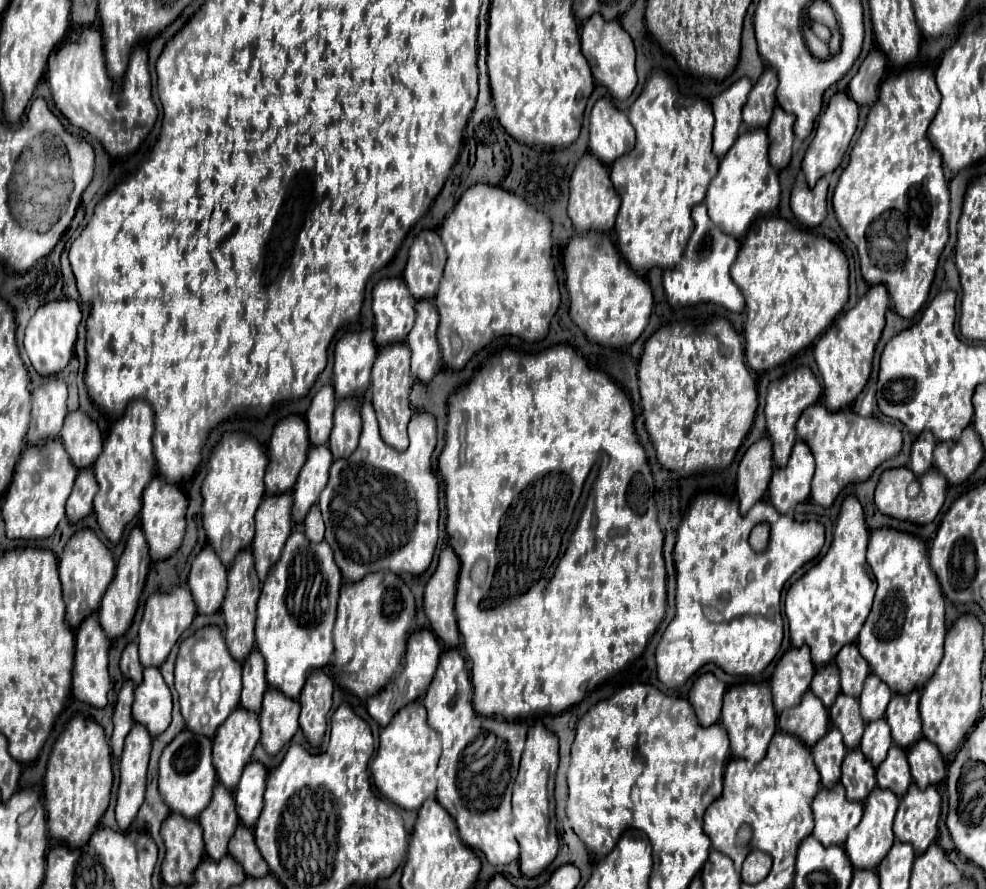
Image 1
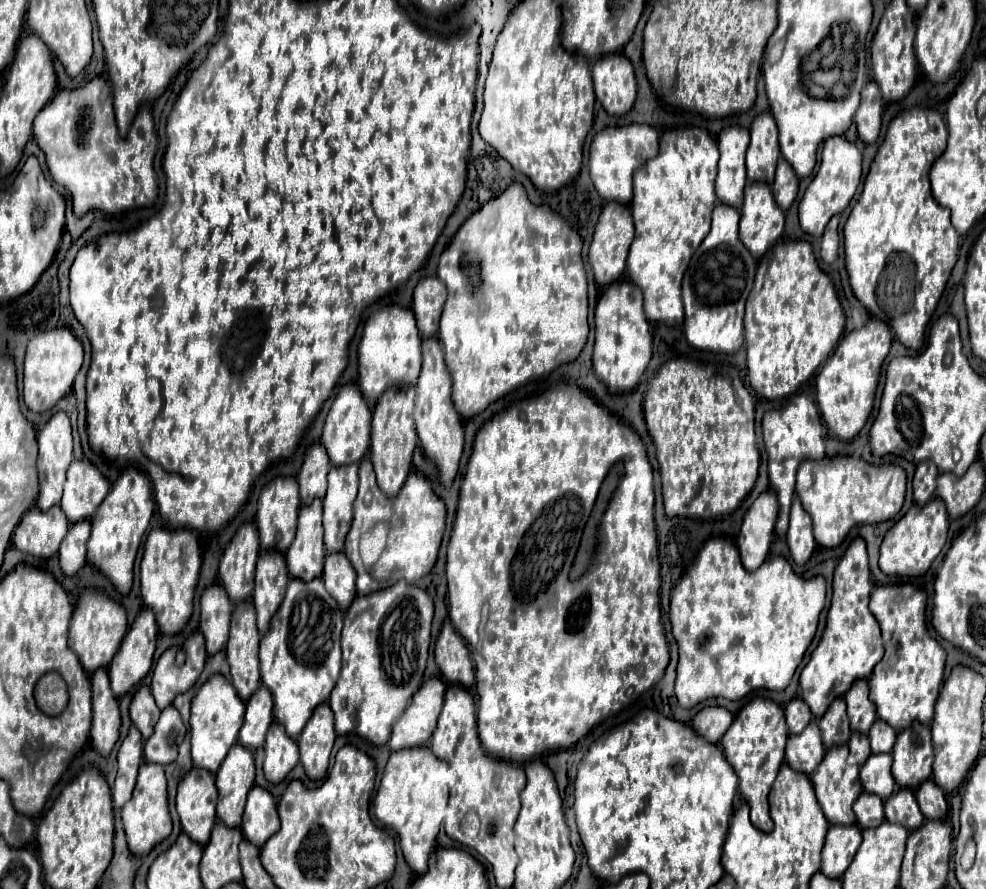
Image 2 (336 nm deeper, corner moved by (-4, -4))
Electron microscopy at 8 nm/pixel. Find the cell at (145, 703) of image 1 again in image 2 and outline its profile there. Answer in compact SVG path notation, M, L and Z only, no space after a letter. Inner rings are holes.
M174 707L162 711L160 721L154 727L152 737L144 743L144 759L148 763L170 765L178 757L178 747L184 741L186 727L180 713Z

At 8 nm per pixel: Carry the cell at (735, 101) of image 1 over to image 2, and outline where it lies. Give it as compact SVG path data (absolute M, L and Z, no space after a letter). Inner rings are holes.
M726 127L718 137L720 147L720 163L718 163L718 179L716 179L716 197L724 205L732 205L740 209L740 197L744 197L744 185L748 185L746 177L746 149L750 143L750 135L742 127Z

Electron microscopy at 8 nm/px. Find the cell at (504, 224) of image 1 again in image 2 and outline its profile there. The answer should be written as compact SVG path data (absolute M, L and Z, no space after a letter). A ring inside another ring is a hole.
M512 183L500 197L488 201L482 205L480 211L476 211L460 229L458 233L454 235L450 247L442 253L440 257L440 265L438 265L438 277L446 283L448 287L448 299L444 303L444 311L442 311L442 319L440 319L440 331L438 331L438 339L444 347L444 353L446 353L446 365L450 369L450 375L452 375L452 399L454 399L454 407L456 411L464 417L464 419L470 419L478 413L482 413L490 403L502 399L504 395L512 393L514 389L526 385L528 381L534 381L534 379L542 379L542 377L548 377L550 371L554 371L556 367L560 367L562 363L570 363L574 361L580 351L584 349L586 341L588 341L588 333L590 333L590 327L588 327L588 297L586 297L586 271L584 271L584 263L582 263L582 241L580 241L580 235L560 217L556 215L554 211L550 211L548 207L538 207L538 205L532 205L524 187L518 185L518 183ZM464 257L474 257L478 263L480 263L480 273L470 277L468 269L462 269L460 263Z

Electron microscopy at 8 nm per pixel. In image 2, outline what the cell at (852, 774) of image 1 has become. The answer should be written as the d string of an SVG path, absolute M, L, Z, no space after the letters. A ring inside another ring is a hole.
M862 793L858 797L858 801L854 803L854 813L858 819L860 829L868 829L868 827L876 827L880 823L884 823L884 803L878 795L872 793Z

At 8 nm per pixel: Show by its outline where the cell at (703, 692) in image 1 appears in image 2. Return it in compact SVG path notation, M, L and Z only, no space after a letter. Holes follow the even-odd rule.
M716 705L704 707L700 713L696 713L696 717L692 719L692 729L696 729L696 733L700 733L700 737L704 737L706 741L712 741L714 745L724 737L724 733L728 731L728 727L732 725L734 717Z

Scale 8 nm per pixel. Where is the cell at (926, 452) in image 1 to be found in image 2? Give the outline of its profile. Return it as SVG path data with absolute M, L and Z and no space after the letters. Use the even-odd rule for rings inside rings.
M922 461L922 463L916 465L916 473L914 473L914 479L912 479L916 505L926 505L930 499L934 499L938 473L940 471L932 461Z

